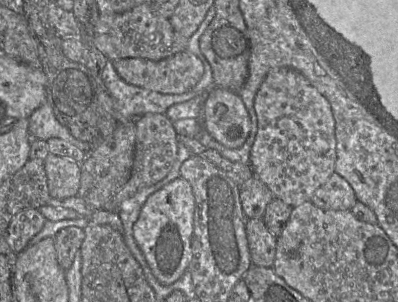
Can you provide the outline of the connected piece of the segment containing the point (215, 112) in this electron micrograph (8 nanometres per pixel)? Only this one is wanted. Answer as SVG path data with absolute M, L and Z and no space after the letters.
M221 87L212 89L204 104L205 129L213 139L230 149L246 141L251 121L237 92Z

